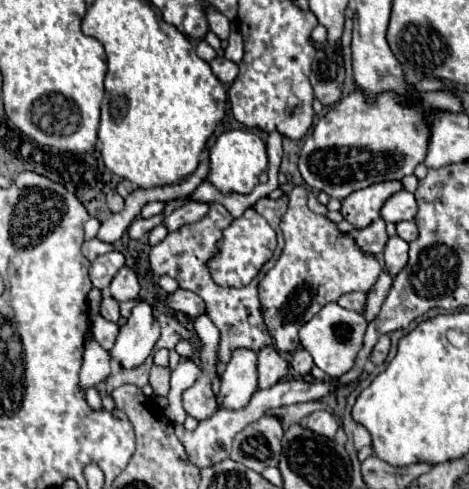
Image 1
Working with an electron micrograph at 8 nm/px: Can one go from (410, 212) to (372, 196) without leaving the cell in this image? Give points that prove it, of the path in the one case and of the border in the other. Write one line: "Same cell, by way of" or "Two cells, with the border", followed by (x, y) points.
Two cells, with the border (381, 217), (380, 212), (386, 200), (403, 189)

